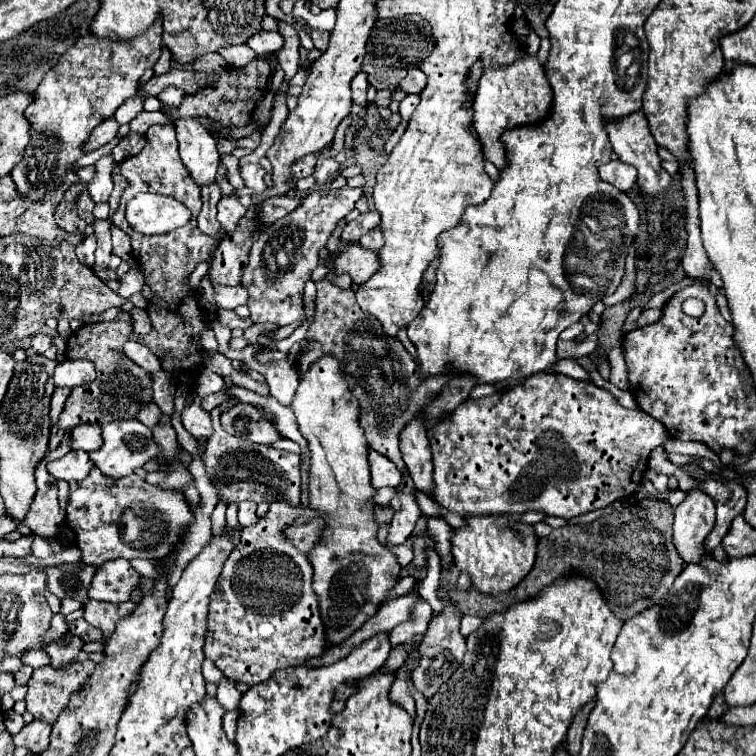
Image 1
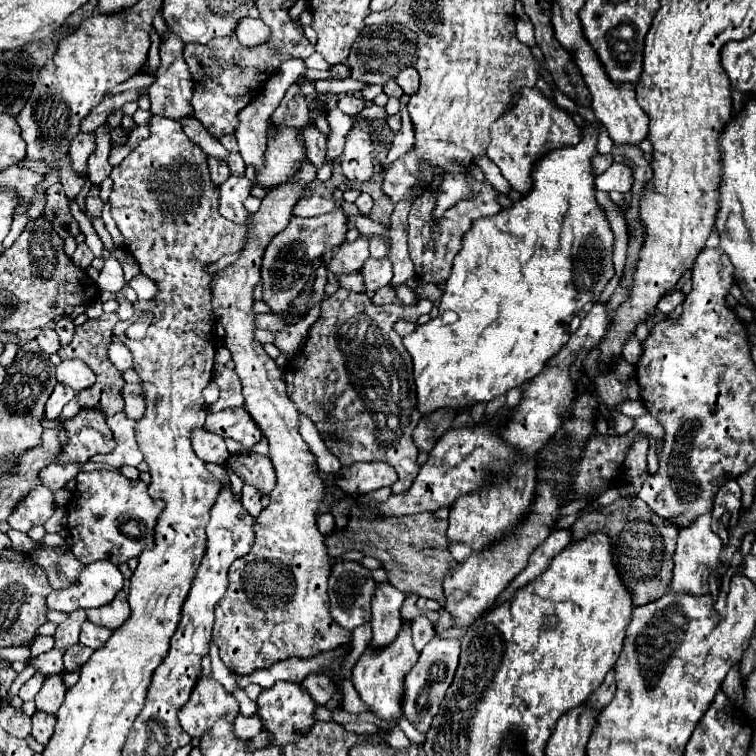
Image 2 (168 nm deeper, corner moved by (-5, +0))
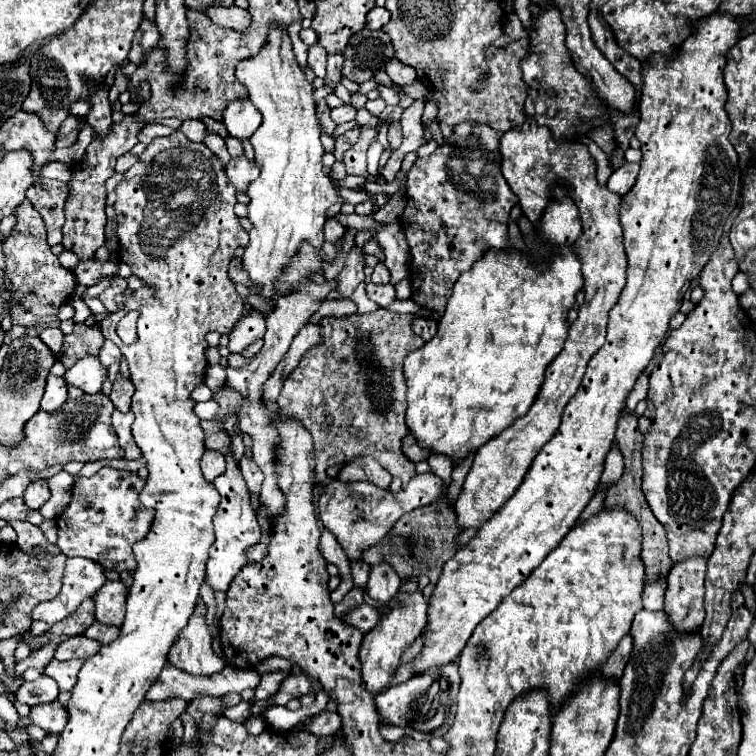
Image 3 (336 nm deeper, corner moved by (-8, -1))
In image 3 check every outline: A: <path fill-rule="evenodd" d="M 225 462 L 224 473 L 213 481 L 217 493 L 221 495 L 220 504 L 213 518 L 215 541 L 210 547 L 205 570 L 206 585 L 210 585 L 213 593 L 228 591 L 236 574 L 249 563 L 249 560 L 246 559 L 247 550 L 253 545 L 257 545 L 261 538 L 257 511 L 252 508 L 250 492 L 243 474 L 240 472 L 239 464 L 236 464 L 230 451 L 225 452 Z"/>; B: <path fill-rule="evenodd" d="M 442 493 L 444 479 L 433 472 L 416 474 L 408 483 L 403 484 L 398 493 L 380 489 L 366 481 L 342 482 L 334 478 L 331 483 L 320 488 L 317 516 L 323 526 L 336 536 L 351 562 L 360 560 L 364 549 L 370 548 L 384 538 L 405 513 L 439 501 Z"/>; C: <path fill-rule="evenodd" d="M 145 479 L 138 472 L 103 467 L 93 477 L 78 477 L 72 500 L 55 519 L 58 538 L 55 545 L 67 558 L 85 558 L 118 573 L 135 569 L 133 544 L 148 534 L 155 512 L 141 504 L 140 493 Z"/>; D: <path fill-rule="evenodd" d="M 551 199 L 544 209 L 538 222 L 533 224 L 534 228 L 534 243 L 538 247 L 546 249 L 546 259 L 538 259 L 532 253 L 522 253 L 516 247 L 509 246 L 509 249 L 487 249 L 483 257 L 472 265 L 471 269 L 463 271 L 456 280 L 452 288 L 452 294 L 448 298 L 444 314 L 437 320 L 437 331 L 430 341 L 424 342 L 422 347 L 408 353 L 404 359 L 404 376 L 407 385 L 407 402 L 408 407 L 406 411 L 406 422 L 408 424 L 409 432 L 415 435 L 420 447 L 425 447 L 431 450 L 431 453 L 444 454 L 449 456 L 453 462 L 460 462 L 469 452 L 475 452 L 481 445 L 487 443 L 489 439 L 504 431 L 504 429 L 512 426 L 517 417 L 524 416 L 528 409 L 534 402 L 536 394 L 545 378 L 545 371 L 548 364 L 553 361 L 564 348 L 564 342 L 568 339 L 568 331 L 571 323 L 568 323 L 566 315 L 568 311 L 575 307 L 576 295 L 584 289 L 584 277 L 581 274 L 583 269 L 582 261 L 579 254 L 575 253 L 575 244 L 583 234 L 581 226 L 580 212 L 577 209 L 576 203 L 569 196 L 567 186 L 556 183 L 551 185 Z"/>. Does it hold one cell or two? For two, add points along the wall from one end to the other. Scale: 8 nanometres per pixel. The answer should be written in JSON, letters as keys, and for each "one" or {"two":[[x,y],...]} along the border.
{"A":"one","B":"one","C":"one","D":"one"}

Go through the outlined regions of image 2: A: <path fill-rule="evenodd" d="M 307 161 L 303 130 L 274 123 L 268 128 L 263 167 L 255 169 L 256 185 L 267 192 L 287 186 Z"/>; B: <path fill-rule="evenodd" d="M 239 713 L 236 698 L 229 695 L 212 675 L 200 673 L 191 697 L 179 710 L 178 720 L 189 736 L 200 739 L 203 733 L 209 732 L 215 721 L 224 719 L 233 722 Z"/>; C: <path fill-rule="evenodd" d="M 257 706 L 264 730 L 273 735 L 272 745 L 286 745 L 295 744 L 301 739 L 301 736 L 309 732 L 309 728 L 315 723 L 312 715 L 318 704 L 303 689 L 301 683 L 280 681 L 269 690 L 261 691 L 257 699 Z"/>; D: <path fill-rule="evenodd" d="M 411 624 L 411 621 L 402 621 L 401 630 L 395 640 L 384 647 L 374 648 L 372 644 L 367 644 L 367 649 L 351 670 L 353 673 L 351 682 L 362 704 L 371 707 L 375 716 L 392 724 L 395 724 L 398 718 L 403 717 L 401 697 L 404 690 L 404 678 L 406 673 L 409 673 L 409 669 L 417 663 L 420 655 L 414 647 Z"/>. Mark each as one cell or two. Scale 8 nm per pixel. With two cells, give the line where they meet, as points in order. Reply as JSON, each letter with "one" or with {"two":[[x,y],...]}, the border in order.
{"A":"one","B":"one","C":"one","D":"one"}

